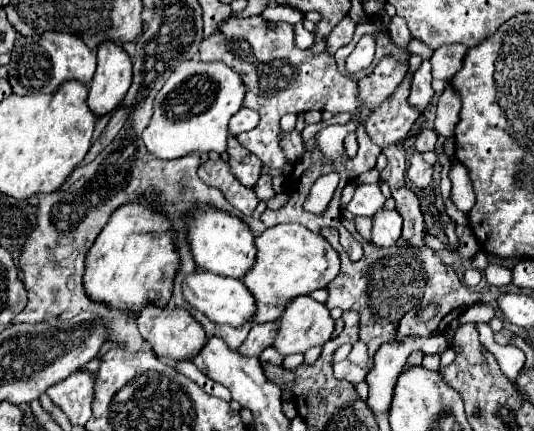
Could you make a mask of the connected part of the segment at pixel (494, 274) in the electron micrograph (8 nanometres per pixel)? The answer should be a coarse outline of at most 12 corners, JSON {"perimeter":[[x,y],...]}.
{"perimeter":[[487,266],[487,282],[495,286],[511,284],[511,270]]}

